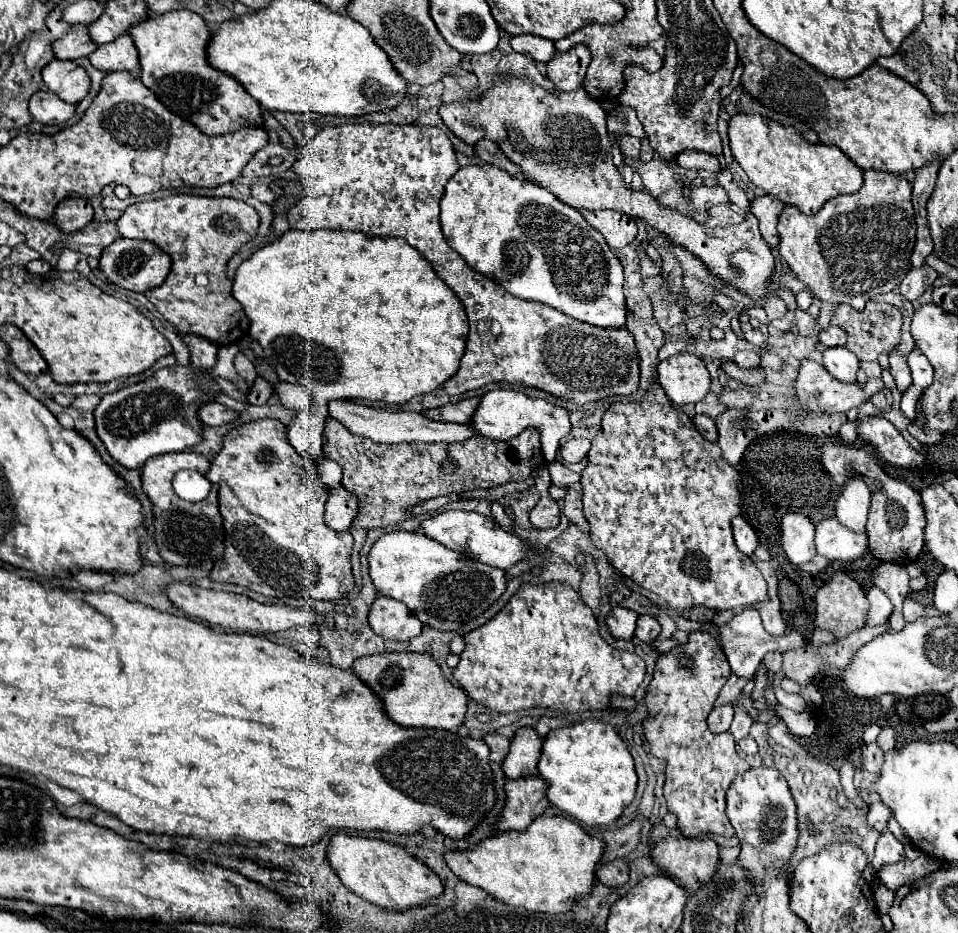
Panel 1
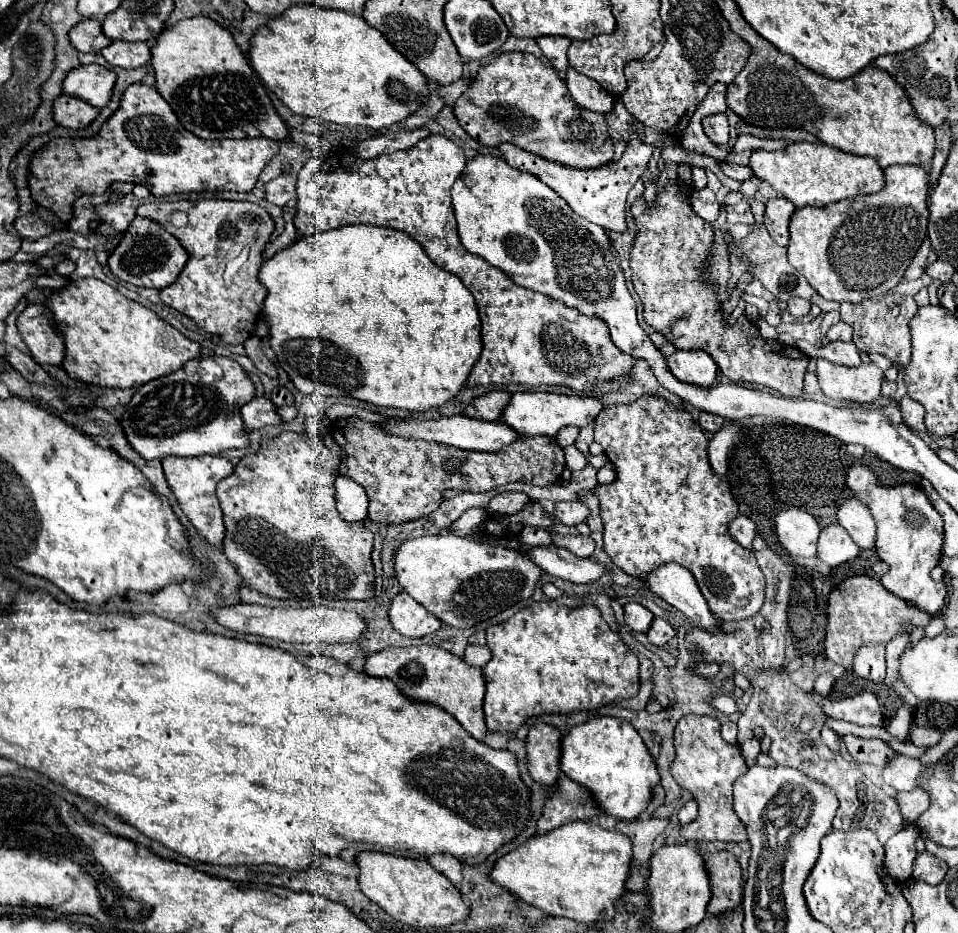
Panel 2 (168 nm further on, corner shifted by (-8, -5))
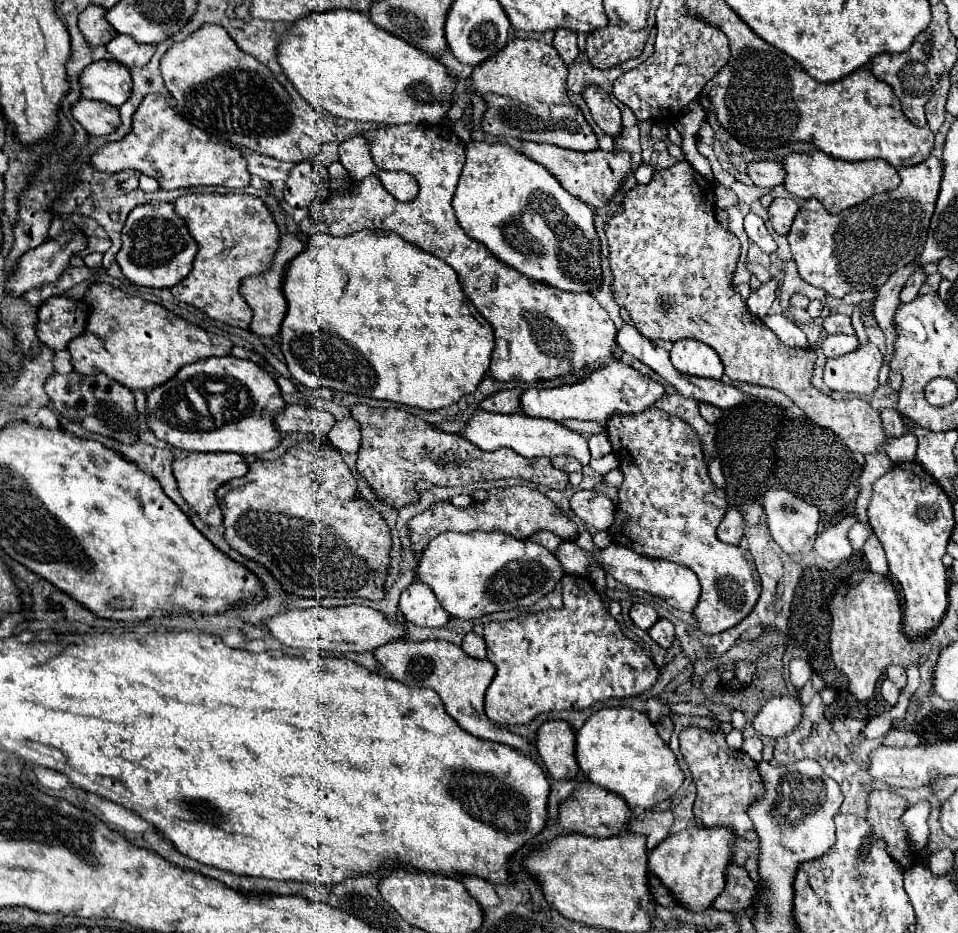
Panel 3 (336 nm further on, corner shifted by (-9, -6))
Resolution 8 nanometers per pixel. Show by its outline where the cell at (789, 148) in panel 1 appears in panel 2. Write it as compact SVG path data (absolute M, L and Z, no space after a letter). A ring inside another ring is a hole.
M792 143L790 147L802 147L802 149L782 149L782 151L758 149L750 157L750 167L756 177L770 183L778 193L790 199L796 207L802 207L802 205L826 207L842 199L878 193L884 189L884 171L874 161L874 157L848 155L840 149L830 149L824 143L818 143L818 145Z

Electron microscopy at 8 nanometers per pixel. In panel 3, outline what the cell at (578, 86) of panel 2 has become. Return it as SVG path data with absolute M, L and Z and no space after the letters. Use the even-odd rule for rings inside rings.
M587 84L581 92L583 100L589 106L589 112L593 116L593 120L597 122L597 126L609 134L609 136L619 136L621 134L621 112L619 108L613 104L613 100L609 98L609 94L595 86L595 84Z

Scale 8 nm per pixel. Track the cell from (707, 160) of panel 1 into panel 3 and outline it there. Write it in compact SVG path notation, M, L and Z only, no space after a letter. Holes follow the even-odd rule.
M759 160L759 162L751 162L747 166L747 176L751 178L751 182L755 186L761 188L775 188L783 182L783 168L779 162L767 162L767 160Z

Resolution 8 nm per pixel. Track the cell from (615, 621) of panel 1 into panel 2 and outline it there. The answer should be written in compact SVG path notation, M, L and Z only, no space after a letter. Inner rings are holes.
M628 603L624 605L624 619L626 623L634 629L634 631L640 631L640 633L646 633L650 629L650 623L654 619L652 611L648 611L644 605L640 603Z

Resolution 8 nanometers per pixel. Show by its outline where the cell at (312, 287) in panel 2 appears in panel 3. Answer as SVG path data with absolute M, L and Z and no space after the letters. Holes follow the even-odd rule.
M367 228L343 238L313 234L305 250L287 264L281 292L287 300L281 352L291 376L307 388L329 388L423 410L441 410L471 394L489 370L493 328L473 304L465 304L457 274L443 260L405 242L395 232Z

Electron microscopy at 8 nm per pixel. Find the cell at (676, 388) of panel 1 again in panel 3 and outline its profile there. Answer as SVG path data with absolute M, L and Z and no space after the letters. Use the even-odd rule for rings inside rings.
M677 340L671 350L673 366L689 376L715 378L723 376L723 364L707 344L699 340Z

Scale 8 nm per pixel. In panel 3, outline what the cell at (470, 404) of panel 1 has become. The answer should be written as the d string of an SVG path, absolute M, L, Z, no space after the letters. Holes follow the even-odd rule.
M513 388L513 390L503 390L497 392L491 398L485 398L479 408L487 410L487 412L499 412L499 414L511 414L511 412L519 412L519 398L521 398L521 388Z

